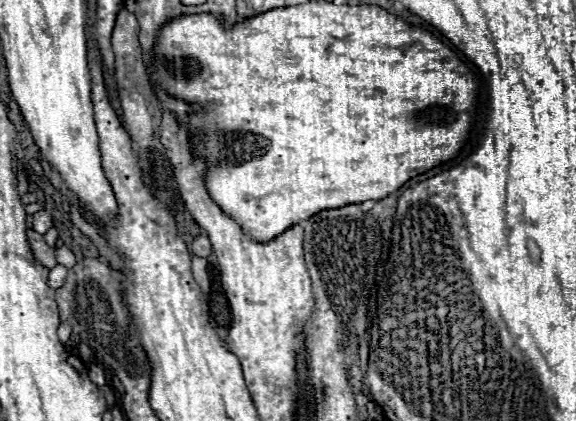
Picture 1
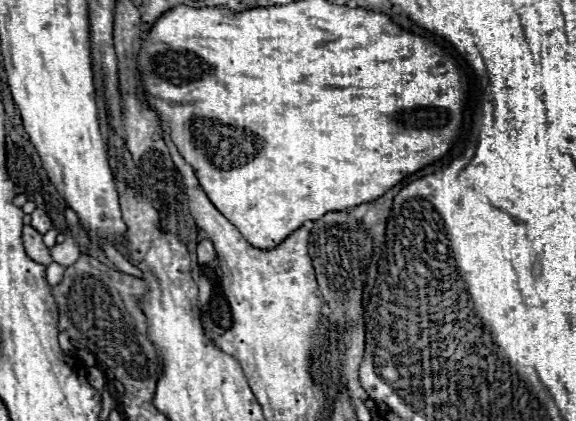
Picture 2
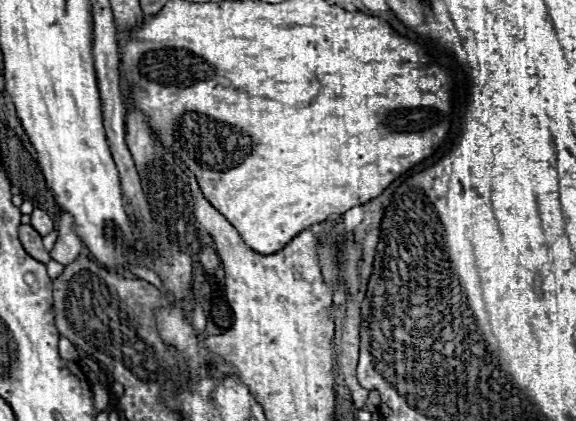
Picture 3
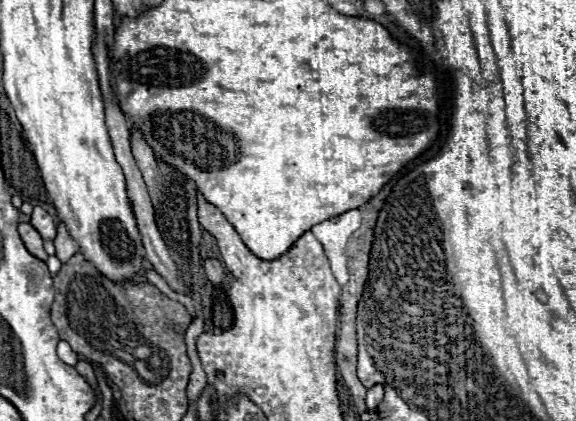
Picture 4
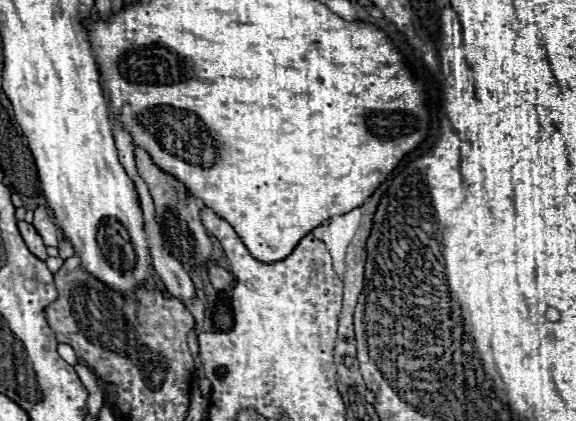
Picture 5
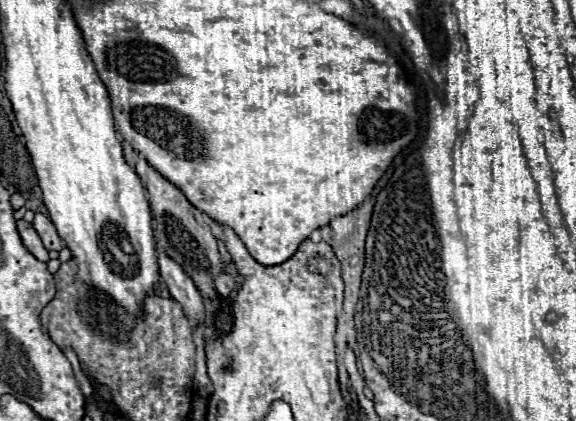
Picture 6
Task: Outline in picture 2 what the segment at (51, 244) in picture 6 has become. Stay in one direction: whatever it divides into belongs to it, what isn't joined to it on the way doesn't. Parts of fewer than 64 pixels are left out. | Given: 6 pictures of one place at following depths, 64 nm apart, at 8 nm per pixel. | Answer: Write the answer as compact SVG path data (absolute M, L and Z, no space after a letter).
M34 210L32 212L32 228L36 228L40 234L46 234L50 228L52 228L52 222L50 222L50 218L46 216L46 212L44 210Z

